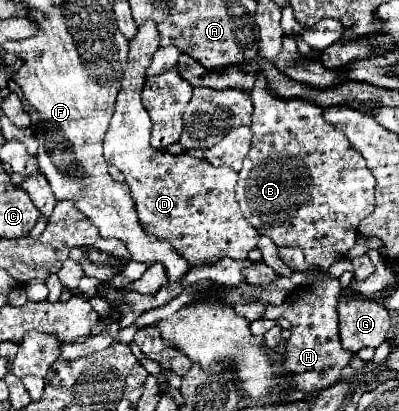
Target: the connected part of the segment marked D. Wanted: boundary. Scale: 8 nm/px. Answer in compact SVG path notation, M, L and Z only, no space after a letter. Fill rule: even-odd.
M146 21L130 41L128 67L120 81L116 113L104 139L104 157L124 173L144 229L150 235L170 241L172 247L190 261L190 265L204 265L206 257L248 259L248 251L258 243L258 233L246 221L234 199L238 173L226 165L212 167L194 155L154 151L150 145L152 121L140 103L140 93L146 81L144 69L158 49L158 39L156 23ZM190 197L192 205L188 205Z

